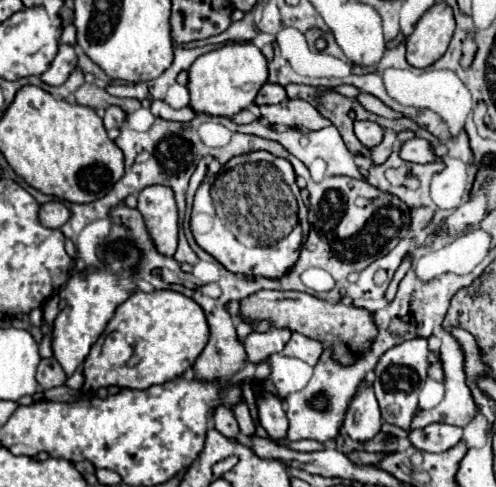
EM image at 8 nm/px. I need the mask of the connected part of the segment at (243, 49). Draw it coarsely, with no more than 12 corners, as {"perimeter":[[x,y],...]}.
{"perimeter":[[226,44],[188,70],[190,108],[228,116],[268,80],[252,44]]}

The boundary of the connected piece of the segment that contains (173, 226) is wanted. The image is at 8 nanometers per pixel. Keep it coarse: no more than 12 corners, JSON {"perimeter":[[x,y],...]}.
{"perimeter":[[168,186],[138,194],[148,234],[164,256],[178,246],[178,210]]}

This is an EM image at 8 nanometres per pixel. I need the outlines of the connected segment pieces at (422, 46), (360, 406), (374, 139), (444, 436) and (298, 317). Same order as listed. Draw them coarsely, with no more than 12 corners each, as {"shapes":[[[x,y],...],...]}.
{"shapes":[[[436,2],[406,38],[406,60],[428,68],[444,56],[454,14]],[[362,380],[350,400],[344,430],[368,442],[380,432],[372,384]],[[356,122],[356,138],[366,148],[382,140],[384,130],[374,122]],[[430,424],[410,430],[424,452],[446,452],[462,440],[462,428]],[[260,290],[240,318],[334,346],[354,362],[376,336],[370,312],[304,292]]]}

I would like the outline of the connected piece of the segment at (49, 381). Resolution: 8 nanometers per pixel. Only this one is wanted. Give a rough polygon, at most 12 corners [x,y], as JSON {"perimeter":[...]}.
{"perimeter":[[54,358],[38,364],[42,390],[62,386],[66,374]]}

